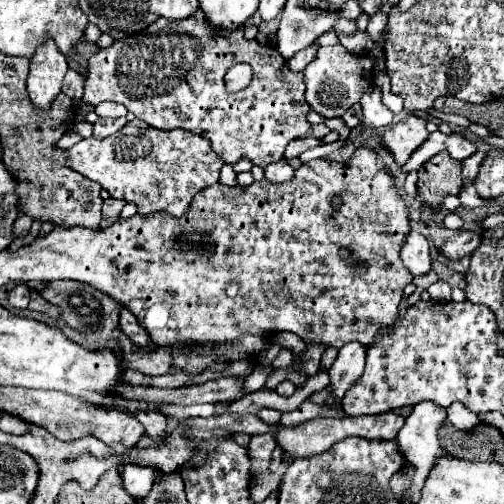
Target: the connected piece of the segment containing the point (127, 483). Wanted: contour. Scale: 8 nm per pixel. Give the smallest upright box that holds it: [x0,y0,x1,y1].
[121,464,158,499]

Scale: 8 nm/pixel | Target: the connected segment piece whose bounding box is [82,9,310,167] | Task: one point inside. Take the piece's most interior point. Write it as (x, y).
(172, 75)

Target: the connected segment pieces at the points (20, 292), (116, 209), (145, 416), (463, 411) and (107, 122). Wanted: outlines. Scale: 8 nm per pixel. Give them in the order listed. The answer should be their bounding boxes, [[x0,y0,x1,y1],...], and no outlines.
[[8,283,30,309],[102,199,124,219],[134,409,166,437],[448,403,480,431],[94,117,126,139]]

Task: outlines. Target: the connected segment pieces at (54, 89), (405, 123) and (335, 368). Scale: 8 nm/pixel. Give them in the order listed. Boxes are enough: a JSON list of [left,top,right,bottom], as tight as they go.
[[28,43,68,111],[380,113,428,167],[328,343,366,403]]

